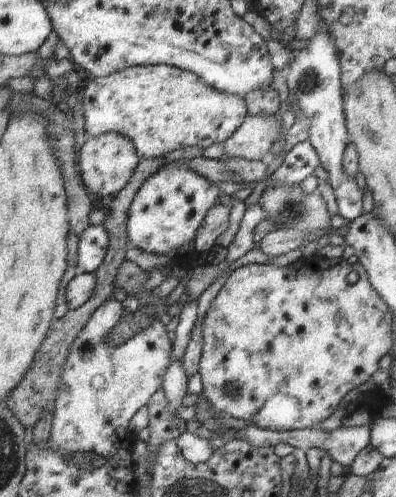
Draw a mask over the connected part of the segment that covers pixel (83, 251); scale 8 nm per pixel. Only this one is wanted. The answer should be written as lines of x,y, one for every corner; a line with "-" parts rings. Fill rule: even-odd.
101,225
89,226
81,232
77,248
77,268
81,273
94,273
105,258
109,246
107,230

